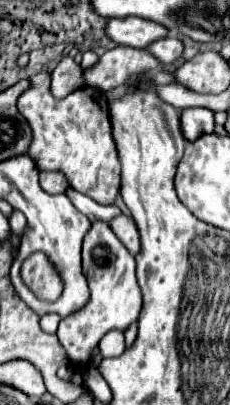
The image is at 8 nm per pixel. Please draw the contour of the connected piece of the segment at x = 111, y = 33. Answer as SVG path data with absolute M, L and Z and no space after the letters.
M125 17L125 19L109 19L105 25L105 35L117 45L143 49L153 39L165 37L167 31L165 27L157 27L157 23L149 23L145 19Z

